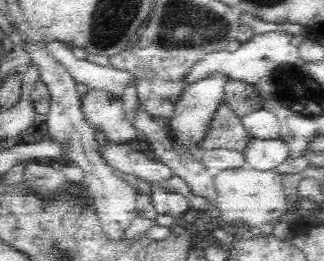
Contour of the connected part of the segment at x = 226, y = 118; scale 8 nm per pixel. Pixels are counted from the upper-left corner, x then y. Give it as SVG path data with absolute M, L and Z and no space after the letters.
M221 103L213 116L211 130L207 132L203 144L199 146L198 154L212 148L226 148L243 152L251 139L252 136L245 130L242 120L225 103Z

